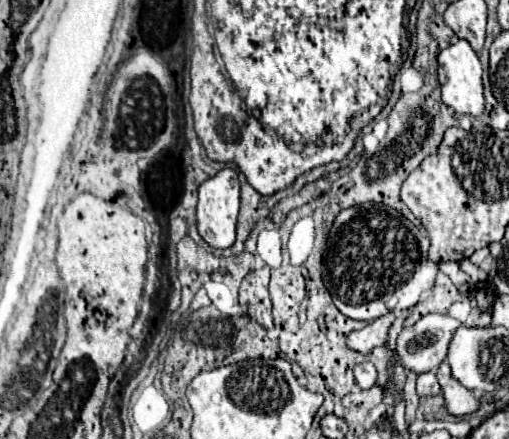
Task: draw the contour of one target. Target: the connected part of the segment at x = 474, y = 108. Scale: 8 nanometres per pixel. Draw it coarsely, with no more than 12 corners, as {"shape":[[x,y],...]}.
{"shape":[[465,39],[437,55],[441,101],[485,111],[481,61]]}

